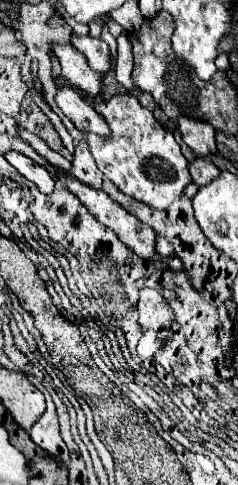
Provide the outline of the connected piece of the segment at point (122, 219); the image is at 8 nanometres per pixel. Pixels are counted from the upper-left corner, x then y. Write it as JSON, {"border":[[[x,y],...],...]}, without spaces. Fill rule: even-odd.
{"border":[[[59,173],[57,175],[57,179],[65,185],[65,187],[69,187],[69,191],[71,193],[75,193],[83,203],[85,203],[85,207],[99,219],[99,223],[103,223],[105,227],[109,227],[117,237],[121,237],[121,241],[131,249],[131,251],[135,251],[141,259],[147,259],[147,261],[163,261],[163,257],[157,253],[157,249],[155,249],[155,237],[157,237],[157,233],[155,231],[151,231],[151,227],[147,227],[145,223],[141,223],[139,219],[135,219],[135,215],[131,215],[131,213],[127,213],[119,203],[115,203],[109,195],[103,195],[103,191],[95,191],[95,189],[91,189],[91,187],[85,187],[83,183],[75,183],[75,179],[71,179],[69,175],[65,175],[65,173]]]}

